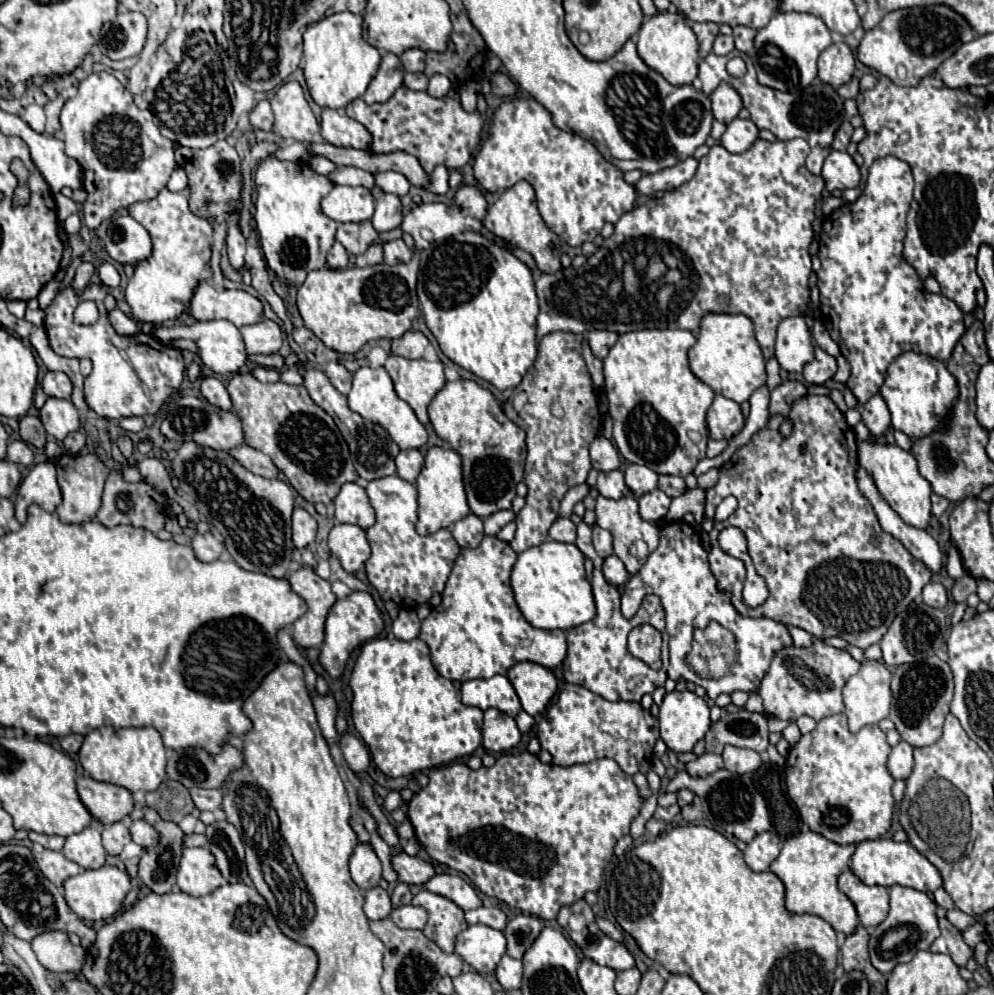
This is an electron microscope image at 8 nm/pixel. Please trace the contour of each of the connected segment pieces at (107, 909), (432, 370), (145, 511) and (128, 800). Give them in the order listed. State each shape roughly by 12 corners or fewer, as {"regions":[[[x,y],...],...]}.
{"regions":[[[118,866],[84,870],[64,882],[82,920],[112,918],[130,876]],[[390,354],[384,368],[396,394],[430,422],[430,402],[446,382],[440,360]],[[120,470],[106,478],[98,520],[158,534],[166,498]],[[80,776],[84,806],[102,824],[118,822],[134,808],[122,786]]]}

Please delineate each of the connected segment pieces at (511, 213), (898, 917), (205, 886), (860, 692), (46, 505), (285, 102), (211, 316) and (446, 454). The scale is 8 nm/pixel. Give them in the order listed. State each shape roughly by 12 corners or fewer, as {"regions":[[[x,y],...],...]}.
{"regions":[[[518,182],[488,208],[484,226],[558,272],[560,240],[534,188]],[[892,886],[890,912],[870,932],[884,976],[940,934],[926,892]],[[186,848],[178,888],[204,896],[224,884],[208,848]],[[864,660],[844,686],[850,732],[888,718],[892,674]],[[52,462],[36,464],[20,482],[16,520],[30,504],[54,512],[62,494]],[[296,80],[282,84],[270,104],[274,132],[310,142],[320,124]],[[200,282],[190,302],[196,320],[230,320],[242,328],[264,318],[246,290]],[[432,446],[416,480],[418,534],[470,512],[460,454]]]}

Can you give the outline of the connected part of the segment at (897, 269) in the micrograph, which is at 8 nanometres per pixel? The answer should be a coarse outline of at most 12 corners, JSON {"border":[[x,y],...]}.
{"border":[[878,158],[822,222],[818,290],[864,406],[946,362],[960,308],[902,256],[914,180]]}

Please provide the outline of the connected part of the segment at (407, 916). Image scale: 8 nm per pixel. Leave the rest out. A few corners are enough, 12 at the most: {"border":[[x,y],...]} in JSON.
{"border":[[420,906],[392,908],[390,918],[400,928],[422,930],[428,914]]}

